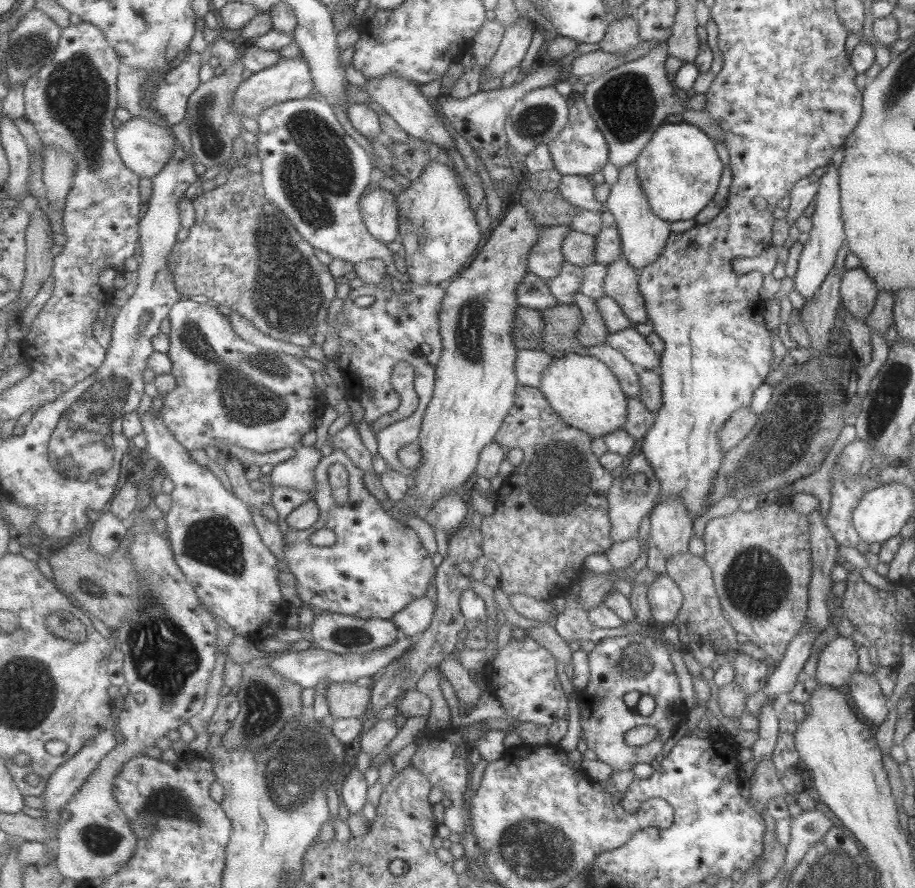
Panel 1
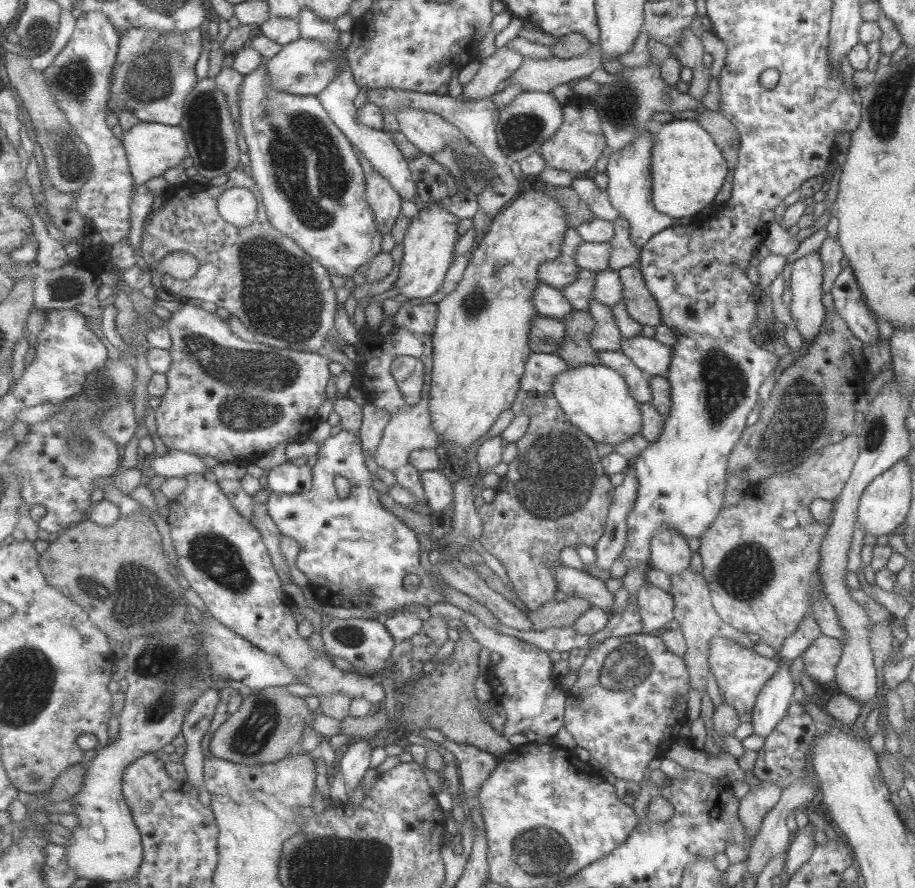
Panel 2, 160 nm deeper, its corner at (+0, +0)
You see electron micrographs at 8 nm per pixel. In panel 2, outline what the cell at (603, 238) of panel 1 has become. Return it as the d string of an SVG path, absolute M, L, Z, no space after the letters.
M617 218L612 222L613 237L609 244L609 267L619 271L639 261L639 251L629 242L629 224L623 218Z

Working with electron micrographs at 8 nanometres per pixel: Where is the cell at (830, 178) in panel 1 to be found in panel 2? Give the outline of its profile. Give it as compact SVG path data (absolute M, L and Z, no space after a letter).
M818 250L792 262L789 280L792 299L787 308L795 329L806 343L817 337L826 313L821 303L822 272Z

